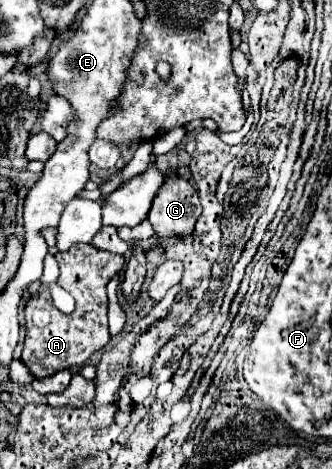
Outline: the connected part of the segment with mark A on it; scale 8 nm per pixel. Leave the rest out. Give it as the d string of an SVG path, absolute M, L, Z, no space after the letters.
M73 244L67 252L55 254L59 262L59 280L57 284L65 288L75 298L75 310L71 314L63 314L53 306L49 286L41 286L37 296L31 296L25 306L25 348L21 360L31 370L35 378L53 376L59 370L81 368L89 356L109 342L109 326L107 326L107 292L105 286L125 266L125 258L121 254L113 254L107 250L99 250L91 244Z

